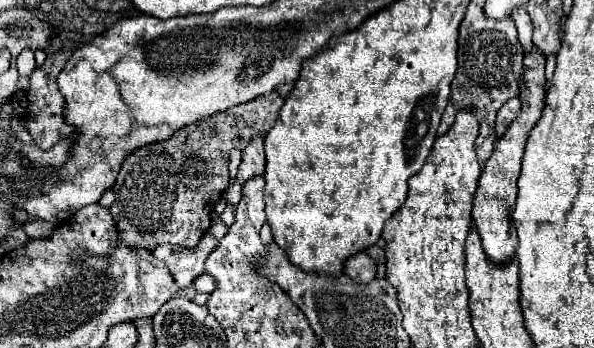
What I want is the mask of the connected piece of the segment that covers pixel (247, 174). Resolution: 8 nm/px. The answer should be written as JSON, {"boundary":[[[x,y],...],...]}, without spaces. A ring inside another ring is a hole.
{"boundary":[[[256,137],[242,151],[242,163],[238,167],[238,183],[244,185],[248,179],[264,173],[264,137]]]}

